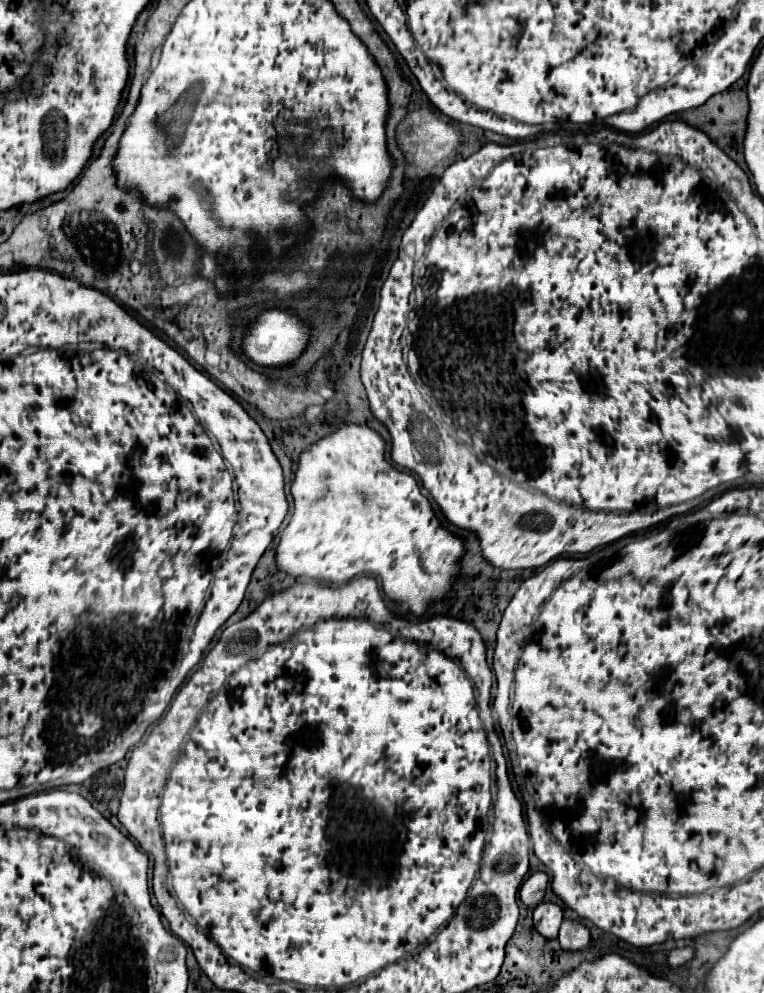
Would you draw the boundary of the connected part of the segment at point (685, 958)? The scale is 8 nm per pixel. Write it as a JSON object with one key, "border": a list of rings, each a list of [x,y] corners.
{"border":[[[676,948],[668,954],[668,964],[670,966],[682,966],[694,958],[694,948]]]}

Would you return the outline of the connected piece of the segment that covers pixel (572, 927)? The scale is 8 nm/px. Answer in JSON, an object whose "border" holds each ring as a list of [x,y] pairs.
{"border":[[[564,920],[558,940],[564,950],[582,950],[590,942],[590,932],[584,924],[576,920]]]}

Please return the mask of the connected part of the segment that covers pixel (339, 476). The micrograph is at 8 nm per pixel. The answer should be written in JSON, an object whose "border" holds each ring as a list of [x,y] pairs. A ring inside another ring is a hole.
{"border":[[[344,424],[300,454],[296,480],[292,484],[294,514],[282,532],[292,528],[304,544],[300,544],[300,548],[278,548],[278,552],[284,550],[292,554],[284,554],[286,558],[282,558],[282,554],[276,552],[276,560],[280,560],[278,566],[282,572],[326,578],[326,582],[332,584],[348,582],[356,574],[378,574],[388,598],[408,602],[412,614],[422,614],[428,604],[442,600],[448,592],[454,574],[460,570],[458,564],[464,546],[460,538],[442,528],[412,474],[408,474],[408,494],[412,496],[410,508],[416,512],[416,522],[400,520],[400,508],[404,508],[404,496],[400,496],[400,488],[396,488],[400,476],[388,476],[388,468],[392,466],[384,458],[384,448],[384,440],[372,428]],[[300,554],[304,554],[304,562],[282,562],[300,560]]]}

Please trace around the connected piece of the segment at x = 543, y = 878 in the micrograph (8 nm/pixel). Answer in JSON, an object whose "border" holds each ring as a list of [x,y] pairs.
{"border":[[[536,872],[532,874],[520,888],[520,900],[526,904],[526,906],[536,906],[542,902],[544,898],[544,892],[546,892],[546,886],[548,886],[548,874],[546,872]]]}

